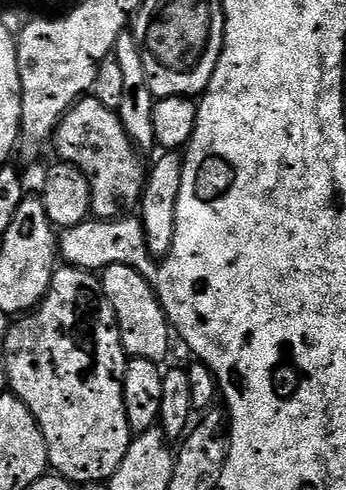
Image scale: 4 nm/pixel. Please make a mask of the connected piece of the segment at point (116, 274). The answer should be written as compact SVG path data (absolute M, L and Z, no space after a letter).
M115 263L104 268L100 275L100 284L106 293L106 301L110 301L114 309L125 356L163 364L168 350L172 347L174 335L170 330L168 315L162 309L160 299L156 296L156 288L150 282L149 276L138 273L130 265Z

